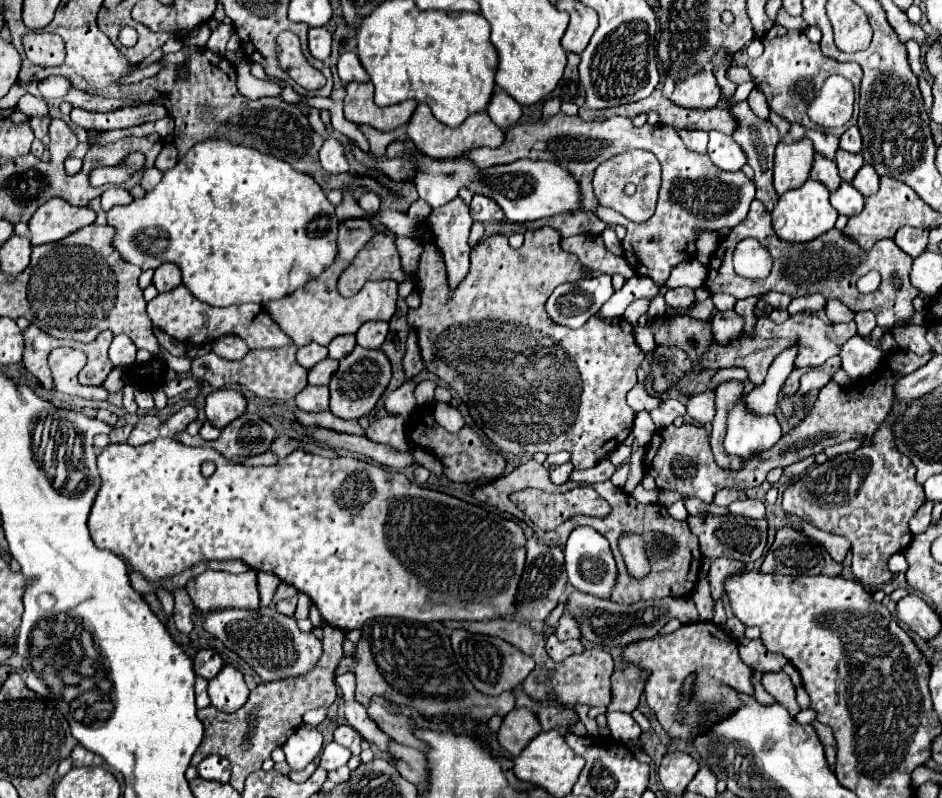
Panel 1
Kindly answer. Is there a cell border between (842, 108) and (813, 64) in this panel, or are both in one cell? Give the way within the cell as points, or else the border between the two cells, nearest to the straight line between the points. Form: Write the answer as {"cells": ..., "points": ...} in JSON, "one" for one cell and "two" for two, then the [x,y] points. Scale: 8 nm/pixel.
{"cells":"two","points":[[808,107],[808,104],[812,103],[813,97],[818,95],[822,84],[829,77],[848,79],[849,83],[855,88],[853,115],[850,121]]}

